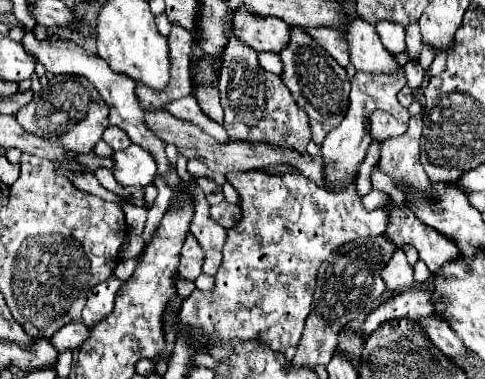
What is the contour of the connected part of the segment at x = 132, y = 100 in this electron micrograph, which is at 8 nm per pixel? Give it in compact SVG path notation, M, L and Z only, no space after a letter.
M28 32L24 36L22 44L40 64L44 64L44 68L48 72L52 72L52 74L76 74L76 76L88 78L96 86L100 96L106 100L106 104L110 106L110 122L124 128L134 144L142 146L144 150L150 150L150 154L154 154L154 160L158 160L158 174L162 174L162 178L166 178L166 184L174 190L174 194L178 192L178 186L182 186L182 182L166 158L166 152L164 152L166 142L162 142L158 136L150 134L150 130L146 128L146 122L142 122L144 110L138 104L138 98L134 94L134 82L130 82L130 78L126 78L124 74L114 74L114 70L110 70L110 66L106 66L106 62L102 58L88 54L84 48L80 48L72 40L56 40L56 42L44 40L44 42L40 42L40 40L36 40L36 36L32 32Z

